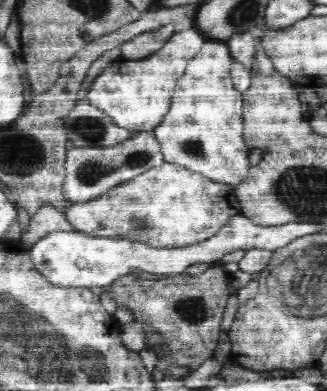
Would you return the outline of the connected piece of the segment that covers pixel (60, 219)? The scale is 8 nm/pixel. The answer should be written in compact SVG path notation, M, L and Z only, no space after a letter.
M50 204L42 205L34 217L30 217L29 228L23 232L20 241L27 247L32 247L41 237L52 231L75 231L68 222L64 211L58 211Z

